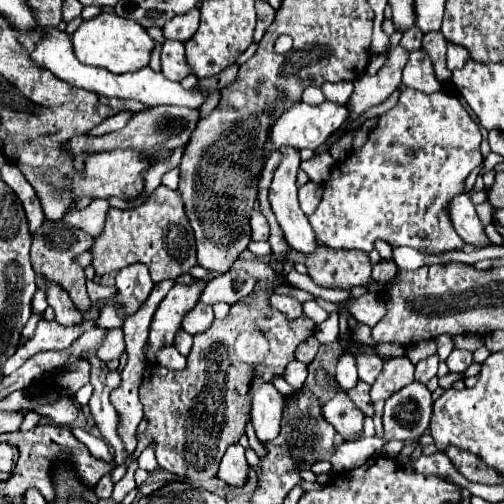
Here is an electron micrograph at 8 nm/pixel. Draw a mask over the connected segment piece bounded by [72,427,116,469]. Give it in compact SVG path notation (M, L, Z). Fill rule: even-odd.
M72 427L72 433L74 433L74 437L76 437L80 443L84 443L84 445L88 447L88 451L90 451L94 457L98 457L98 459L102 459L102 461L110 463L110 465L112 465L112 469L116 467L114 455L110 453L110 447L108 447L102 439L98 439L98 437L94 437L94 435L86 433L84 429L78 429L78 427Z

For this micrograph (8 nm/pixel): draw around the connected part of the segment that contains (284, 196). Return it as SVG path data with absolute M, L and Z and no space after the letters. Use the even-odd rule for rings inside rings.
M286 147L284 157L280 161L280 167L274 171L274 179L272 179L272 185L270 185L270 191L268 191L268 199L270 199L272 211L274 211L276 219L278 219L278 225L284 231L284 239L288 241L288 245L294 251L300 251L300 253L312 253L316 249L316 235L312 231L312 225L310 225L308 217L304 215L304 211L300 209L300 203L298 203L298 187L296 187L296 171L298 171L298 167L300 167L298 149Z

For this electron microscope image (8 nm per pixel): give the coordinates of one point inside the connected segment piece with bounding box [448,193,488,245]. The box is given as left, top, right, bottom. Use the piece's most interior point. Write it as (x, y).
(465, 221)

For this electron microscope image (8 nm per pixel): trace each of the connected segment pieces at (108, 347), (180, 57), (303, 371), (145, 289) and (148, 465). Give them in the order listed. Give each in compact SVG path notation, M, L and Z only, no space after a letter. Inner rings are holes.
M112 329L104 339L102 347L98 349L98 357L102 361L112 361L112 359L120 359L124 351L126 351L126 343L124 343L122 329Z
M166 41L162 47L162 73L172 81L182 81L190 73L184 59L184 43Z
M294 359L292 365L288 367L288 373L284 373L284 379L286 379L294 389L300 389L300 387L304 385L304 381L306 381L306 375L308 375L306 365ZM290 371L292 371L292 373L290 373Z
M136 263L120 269L120 273L116 275L116 287L118 287L118 297L114 301L124 305L124 313L118 315L128 317L146 301L154 283L150 279L146 265Z
M150 443L150 445L140 453L140 457L138 457L138 467L140 467L140 469L144 469L144 471L154 471L154 469L158 467L156 457L154 457L154 447L156 447L156 443Z

